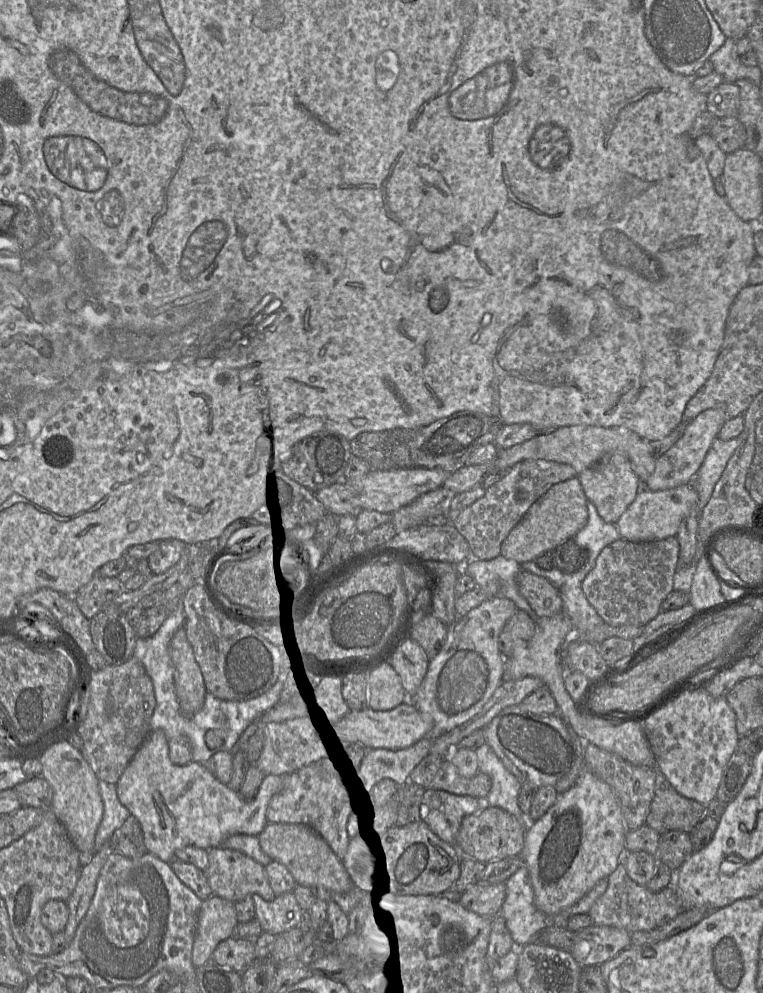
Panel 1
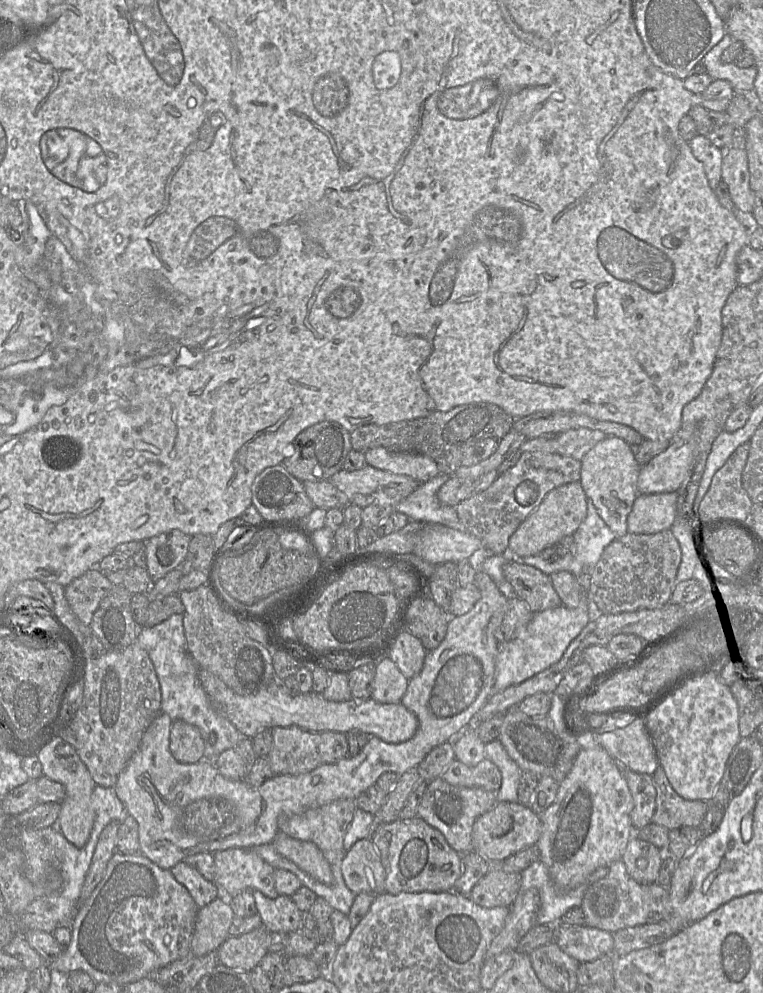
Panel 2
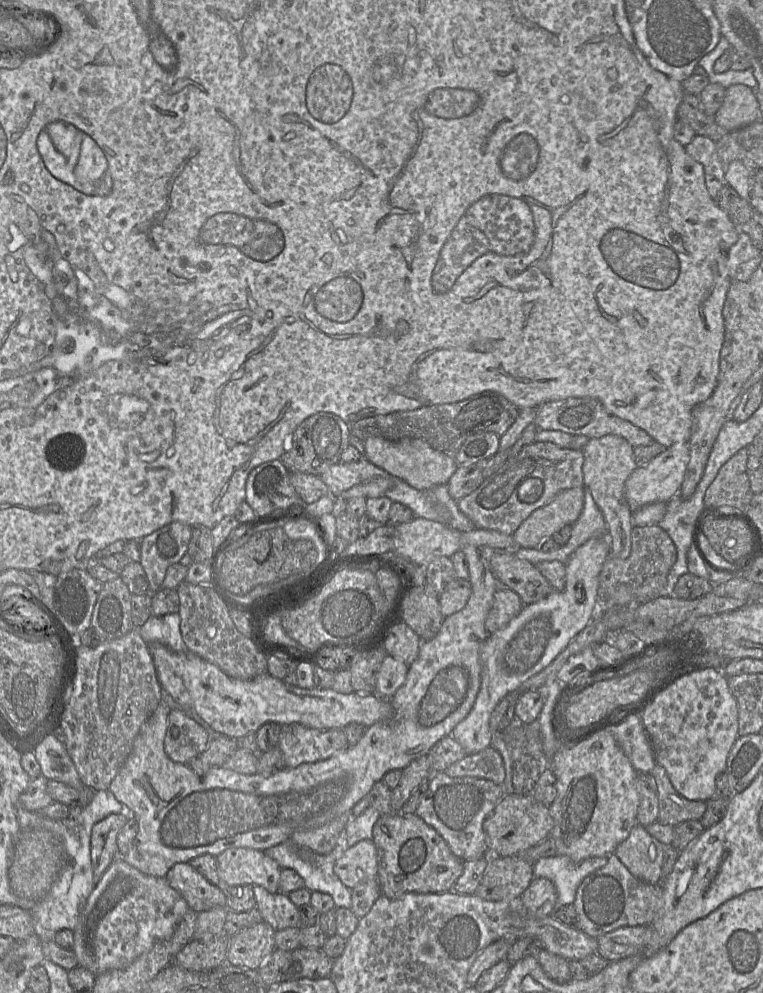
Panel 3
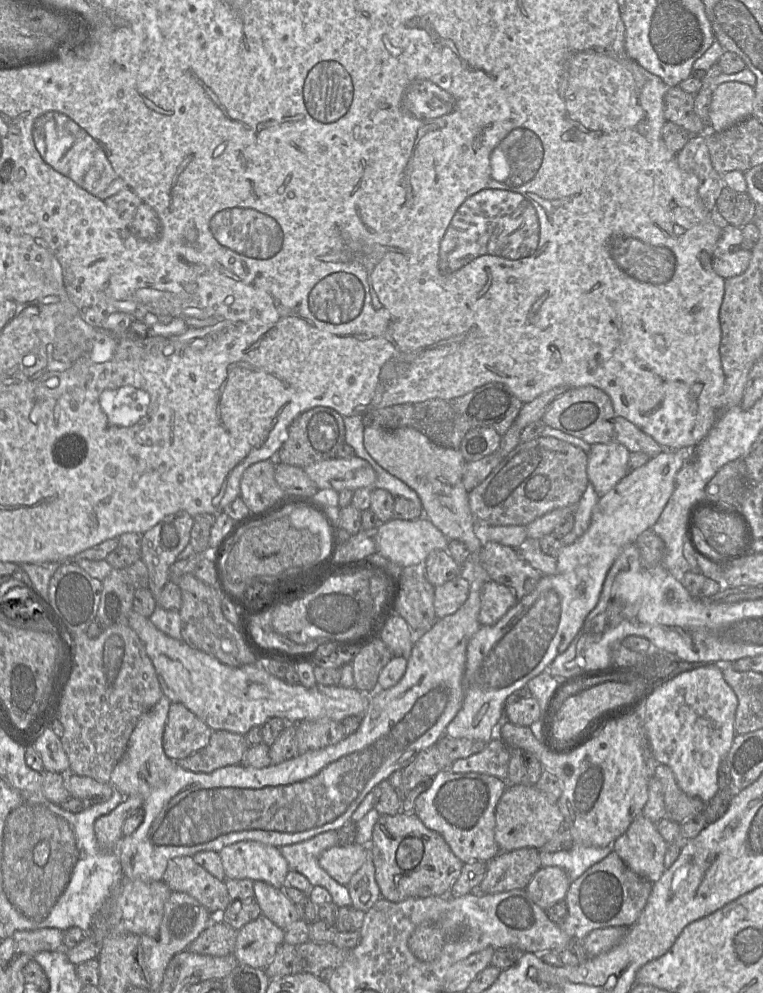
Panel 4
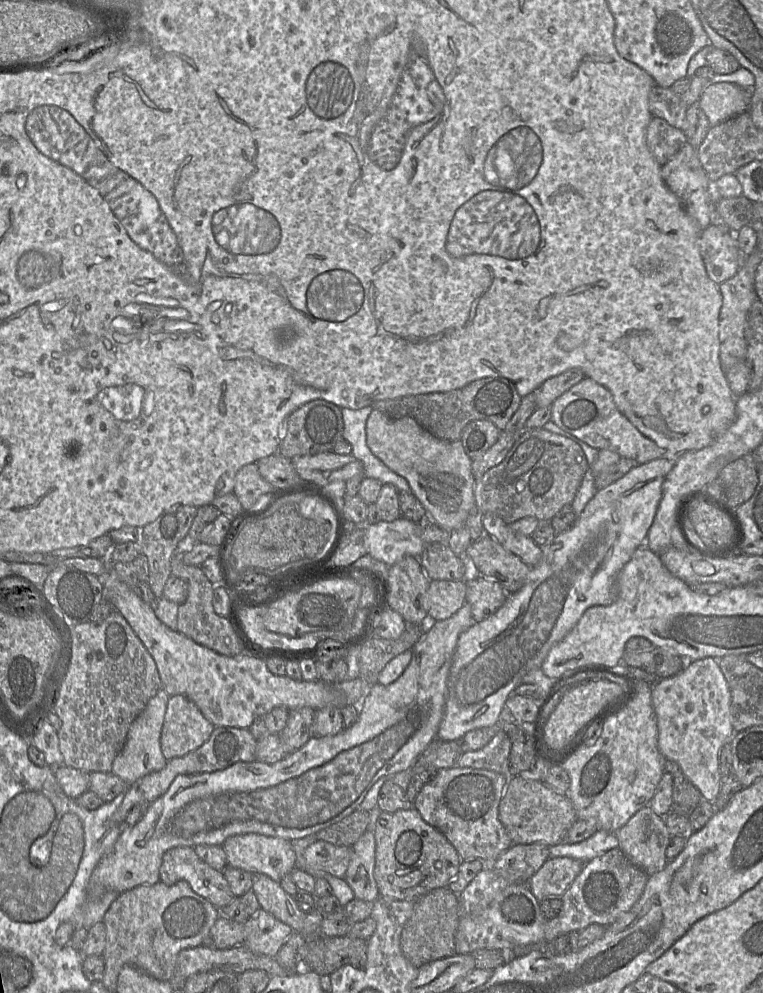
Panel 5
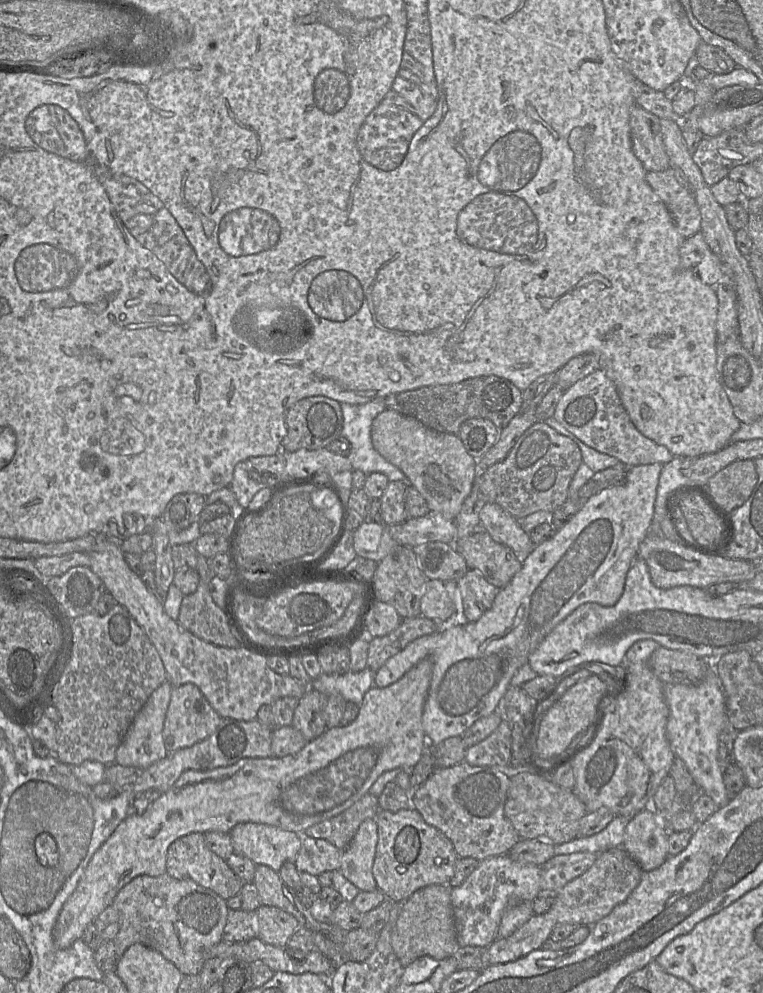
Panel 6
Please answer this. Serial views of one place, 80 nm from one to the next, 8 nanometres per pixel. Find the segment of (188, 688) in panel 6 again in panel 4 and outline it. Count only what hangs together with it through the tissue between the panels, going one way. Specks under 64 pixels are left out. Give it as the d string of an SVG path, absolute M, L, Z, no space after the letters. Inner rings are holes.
M171 703L163 734L165 754L174 761L204 748L213 729L182 703Z

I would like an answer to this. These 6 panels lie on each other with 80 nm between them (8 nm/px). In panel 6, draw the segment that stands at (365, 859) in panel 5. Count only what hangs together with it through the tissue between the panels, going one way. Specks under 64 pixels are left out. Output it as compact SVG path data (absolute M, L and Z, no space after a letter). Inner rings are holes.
M369 818L361 823L348 847L342 851L340 872L361 892L377 889L372 873L377 842L377 823L375 818Z

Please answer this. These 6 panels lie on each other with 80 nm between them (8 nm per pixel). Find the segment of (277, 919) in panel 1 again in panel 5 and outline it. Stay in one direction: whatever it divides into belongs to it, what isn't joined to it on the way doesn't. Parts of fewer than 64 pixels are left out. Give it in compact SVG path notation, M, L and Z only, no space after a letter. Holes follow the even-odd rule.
M254 873L252 890L260 909L290 926L294 932L304 930L304 919L307 914L299 909L296 900L283 890L279 882L265 874Z

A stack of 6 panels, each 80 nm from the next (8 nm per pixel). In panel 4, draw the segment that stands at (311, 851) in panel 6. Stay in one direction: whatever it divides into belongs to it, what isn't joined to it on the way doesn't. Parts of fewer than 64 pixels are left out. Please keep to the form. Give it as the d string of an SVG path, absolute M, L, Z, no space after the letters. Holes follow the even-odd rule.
M339 844L321 853L320 867L341 885L347 886L352 876L370 857L369 846Z

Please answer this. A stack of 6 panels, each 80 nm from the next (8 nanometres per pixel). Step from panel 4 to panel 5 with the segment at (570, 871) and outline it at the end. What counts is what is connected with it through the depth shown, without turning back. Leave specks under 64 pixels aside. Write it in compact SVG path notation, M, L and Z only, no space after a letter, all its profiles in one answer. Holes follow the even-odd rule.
M596 831L589 838L574 844L560 843L549 847L549 858L569 857L586 863L618 847L615 833Z

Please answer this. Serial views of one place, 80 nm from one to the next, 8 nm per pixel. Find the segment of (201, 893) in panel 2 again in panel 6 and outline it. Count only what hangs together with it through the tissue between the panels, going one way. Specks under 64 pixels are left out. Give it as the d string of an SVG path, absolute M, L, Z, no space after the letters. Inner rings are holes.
M193 832L176 839L168 848L166 873L176 879L192 879L197 884L216 892L226 901L235 896L243 881L223 860L212 852L205 843L205 834Z

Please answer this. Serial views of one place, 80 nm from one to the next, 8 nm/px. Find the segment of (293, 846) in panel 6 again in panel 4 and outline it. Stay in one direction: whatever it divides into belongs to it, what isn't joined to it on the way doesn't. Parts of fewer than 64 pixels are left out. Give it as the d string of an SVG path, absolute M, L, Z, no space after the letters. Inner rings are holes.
M241 841L220 851L226 878L263 881L274 888L285 885L289 865L279 848L257 841Z

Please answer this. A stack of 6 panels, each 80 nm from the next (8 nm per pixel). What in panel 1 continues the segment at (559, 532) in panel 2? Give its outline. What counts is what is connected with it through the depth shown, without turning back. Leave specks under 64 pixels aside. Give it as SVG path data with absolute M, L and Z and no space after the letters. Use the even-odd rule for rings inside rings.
M577 476L553 485L529 508L503 541L501 555L521 564L535 560L543 553L573 538L587 523L586 503L587 498Z

